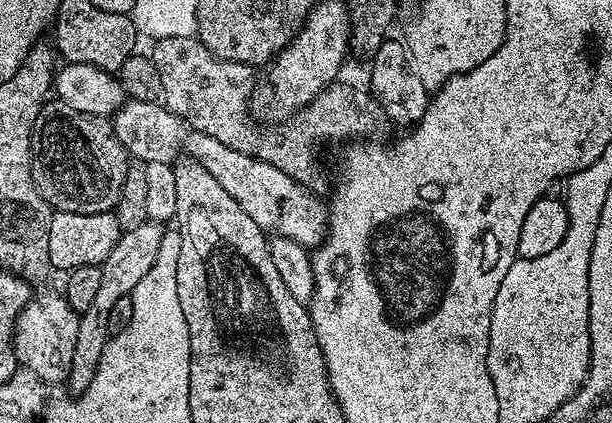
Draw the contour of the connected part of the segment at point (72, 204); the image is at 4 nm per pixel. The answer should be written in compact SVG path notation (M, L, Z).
M47 101L43 103L30 132L30 172L38 196L54 211L113 212L121 196L122 186L125 185L128 156L124 145L120 145L114 132L114 124L109 118L72 109L61 101Z

